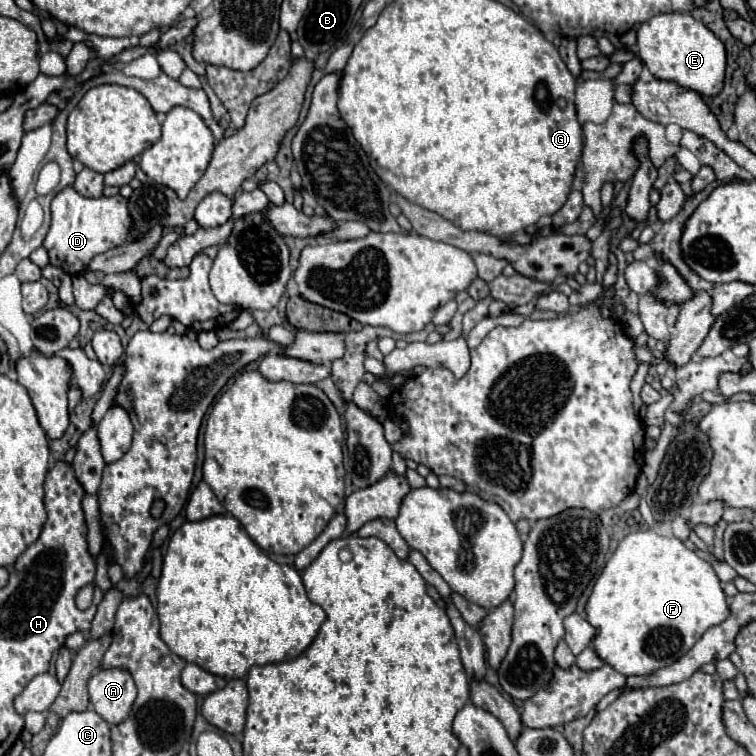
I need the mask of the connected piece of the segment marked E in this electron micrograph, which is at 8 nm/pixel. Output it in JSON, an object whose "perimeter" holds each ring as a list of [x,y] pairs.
{"perimeter":[[[688,12],[656,14],[638,28],[638,58],[652,72],[652,76],[676,82],[702,96],[718,96],[724,88],[726,48],[700,20]]]}

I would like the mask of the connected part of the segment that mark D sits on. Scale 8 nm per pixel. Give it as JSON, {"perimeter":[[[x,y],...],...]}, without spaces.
{"perimeter":[[[66,186],[52,200],[52,224],[44,238],[44,248],[48,250],[52,266],[58,266],[74,276],[84,272],[94,256],[122,246],[130,236],[134,236],[134,222],[128,212],[126,198],[120,194],[112,198],[86,198],[72,186]]]}

